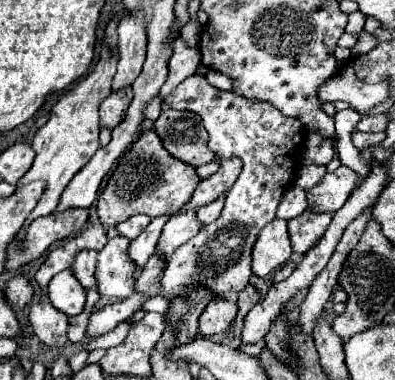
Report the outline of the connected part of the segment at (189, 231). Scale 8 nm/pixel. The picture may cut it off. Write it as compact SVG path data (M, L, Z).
M187 212L187 214L179 214L179 216L173 216L165 226L163 226L163 232L161 232L161 238L159 238L159 244L157 244L157 252L165 258L171 258L173 252L185 244L187 240L191 240L197 232L199 232L201 224L197 222L195 218L195 212Z

